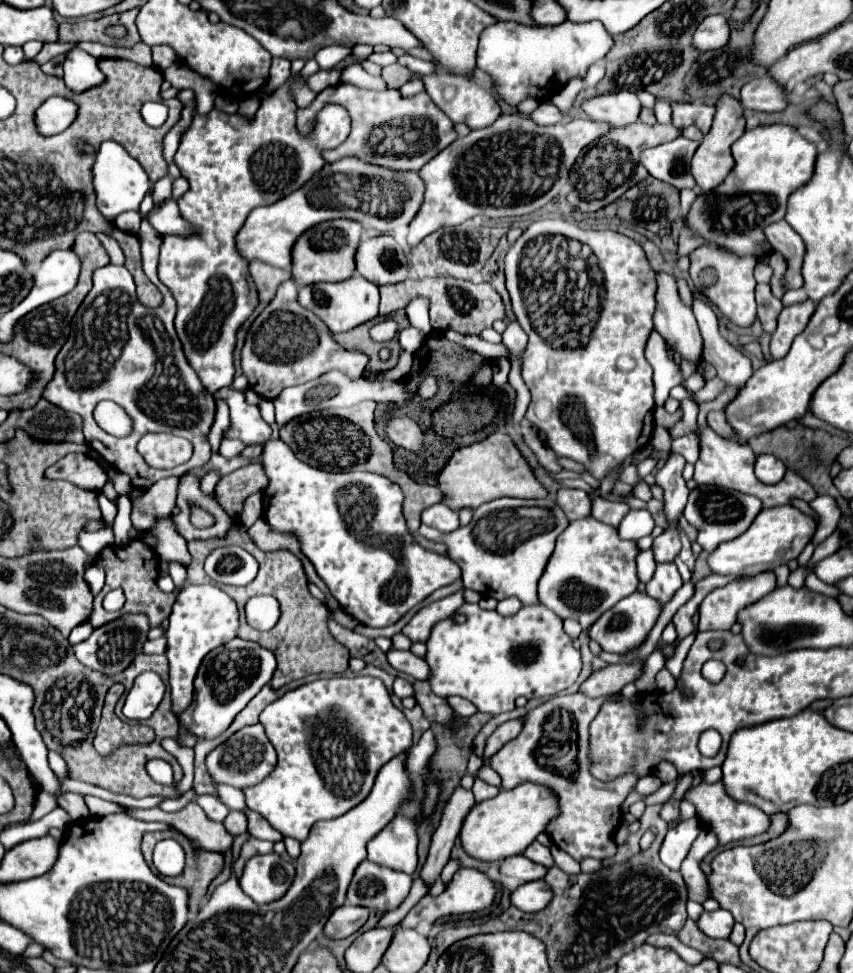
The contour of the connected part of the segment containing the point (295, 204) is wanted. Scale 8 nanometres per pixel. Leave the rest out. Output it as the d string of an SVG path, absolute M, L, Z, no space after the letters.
M342 158L334 164L326 164L322 172L290 196L270 206L254 208L236 236L236 248L246 262L262 260L264 264L288 270L290 250L306 228L330 218L350 218L364 228L392 232L412 220L422 202L422 190L424 184L418 178L418 172L402 174L370 166L358 158Z

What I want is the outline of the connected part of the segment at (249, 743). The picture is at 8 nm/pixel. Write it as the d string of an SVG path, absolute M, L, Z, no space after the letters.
M262 724L246 726L236 734L232 734L224 744L220 744L208 754L208 764L206 764L208 774L216 784L228 784L234 788L256 786L274 770L274 766L276 766L276 752L268 742Z

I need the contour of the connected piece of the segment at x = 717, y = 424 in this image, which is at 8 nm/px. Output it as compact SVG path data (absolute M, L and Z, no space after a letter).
M708 412L706 420L708 420L708 426L710 426L716 434L726 436L726 438L732 434L732 428L726 424L726 420L724 420L724 414L722 414L722 412Z

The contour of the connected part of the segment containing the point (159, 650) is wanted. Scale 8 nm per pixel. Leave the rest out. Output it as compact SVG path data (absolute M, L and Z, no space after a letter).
M158 638L158 640L148 640L144 644L144 654L164 654L166 652L166 638Z

